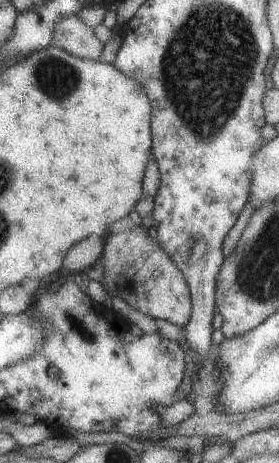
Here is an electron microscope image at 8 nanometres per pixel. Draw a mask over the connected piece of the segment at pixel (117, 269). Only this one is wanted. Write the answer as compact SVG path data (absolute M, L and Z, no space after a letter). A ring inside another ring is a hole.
M141 225L132 226L129 230L109 235L103 241L101 258L97 264L104 268L103 277L100 281L101 286L107 287L112 295L119 296L131 308L153 319L161 318L161 320L167 320L167 322L183 328L190 319L190 292L181 271L175 266L170 256L161 250L160 245L153 238L152 232L144 232Z

